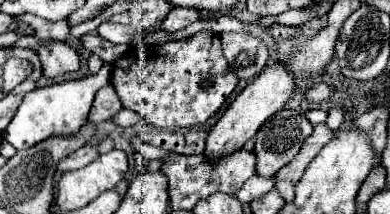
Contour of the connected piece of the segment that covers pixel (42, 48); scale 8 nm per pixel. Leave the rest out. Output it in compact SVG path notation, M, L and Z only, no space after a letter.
M22 36L16 44L24 48L32 48L40 56L44 76L48 78L54 78L64 72L74 72L80 66L78 52L66 42L60 42L60 40L44 42L38 36Z

